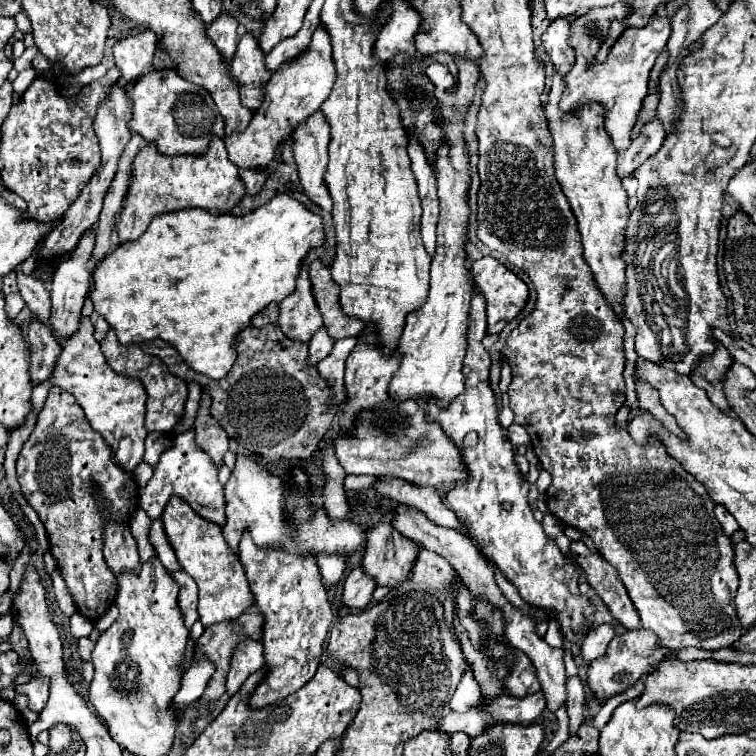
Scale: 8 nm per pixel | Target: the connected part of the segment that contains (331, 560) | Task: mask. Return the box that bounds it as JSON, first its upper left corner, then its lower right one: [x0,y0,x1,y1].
[315,556,347,584]

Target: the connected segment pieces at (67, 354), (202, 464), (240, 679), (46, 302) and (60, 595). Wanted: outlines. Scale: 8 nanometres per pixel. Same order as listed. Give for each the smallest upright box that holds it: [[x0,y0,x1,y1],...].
[[31,316,147,474],[139,432,225,524],[227,636,263,696],[17,272,51,324],[51,572,77,616]]

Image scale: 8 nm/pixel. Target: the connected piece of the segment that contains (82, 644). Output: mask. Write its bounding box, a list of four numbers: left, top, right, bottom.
[77,637,95,661]

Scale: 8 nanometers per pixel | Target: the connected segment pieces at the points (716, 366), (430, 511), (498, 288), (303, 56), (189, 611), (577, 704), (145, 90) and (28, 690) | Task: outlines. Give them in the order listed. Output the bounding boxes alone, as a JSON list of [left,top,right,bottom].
[[689,342,731,410],[375,478,465,532],[471,256,529,334],[225,24,335,168],[171,570,199,628],[567,676,585,734],[129,70,223,154],[17,680,49,712]]

